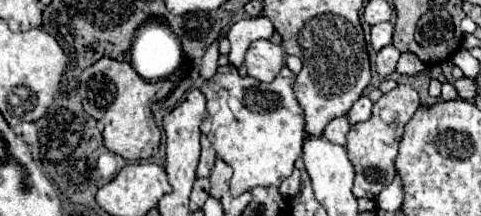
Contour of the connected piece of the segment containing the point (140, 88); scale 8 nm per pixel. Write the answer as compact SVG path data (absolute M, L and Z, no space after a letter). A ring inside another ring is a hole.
M100 58L96 64L82 72L78 88L84 110L104 124L104 146L110 152L126 160L146 160L158 152L160 130L152 118L150 106L172 92L174 84L170 80L146 82L138 76L138 72L134 72L128 62Z

